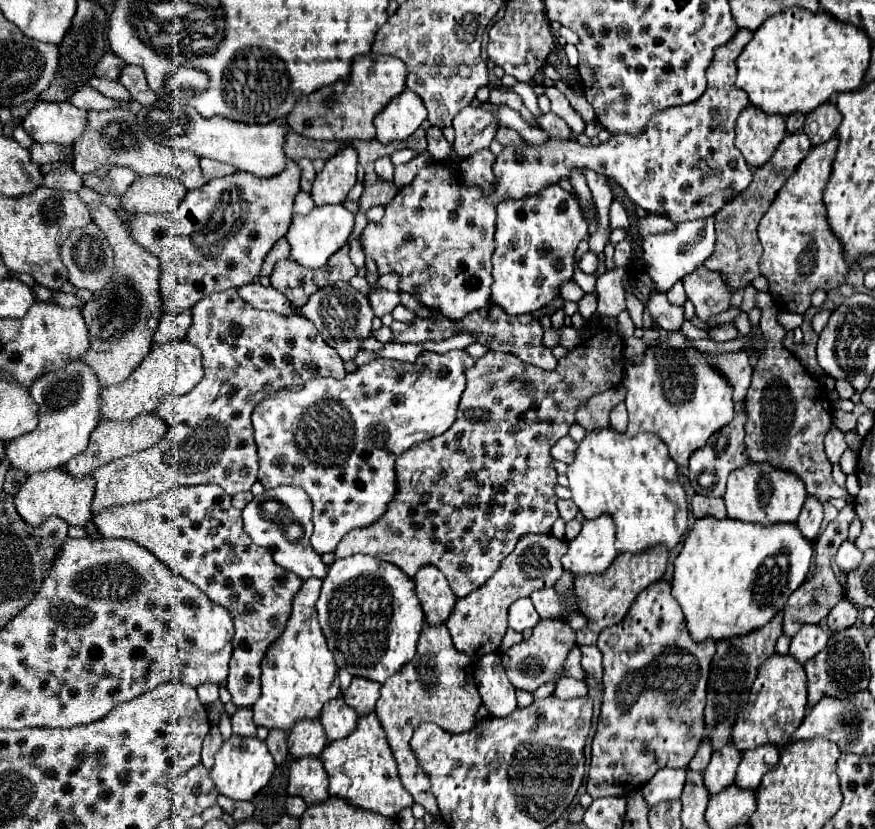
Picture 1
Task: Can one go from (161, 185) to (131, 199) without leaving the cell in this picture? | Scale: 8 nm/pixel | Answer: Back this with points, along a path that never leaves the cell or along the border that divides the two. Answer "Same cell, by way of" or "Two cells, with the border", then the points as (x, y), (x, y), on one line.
Same cell, by way of (146, 197)

